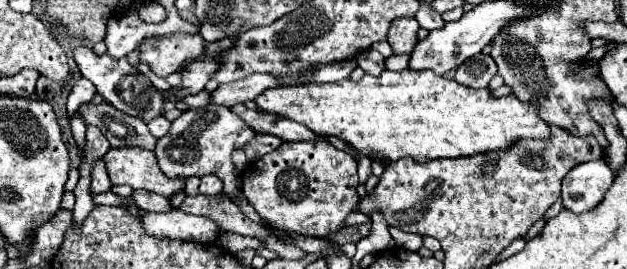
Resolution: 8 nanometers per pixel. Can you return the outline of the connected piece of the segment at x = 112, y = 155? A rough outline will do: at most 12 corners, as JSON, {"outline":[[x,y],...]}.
{"outline":[[111,148],[111,184],[143,188],[165,198],[185,188],[157,168],[153,152]]}

